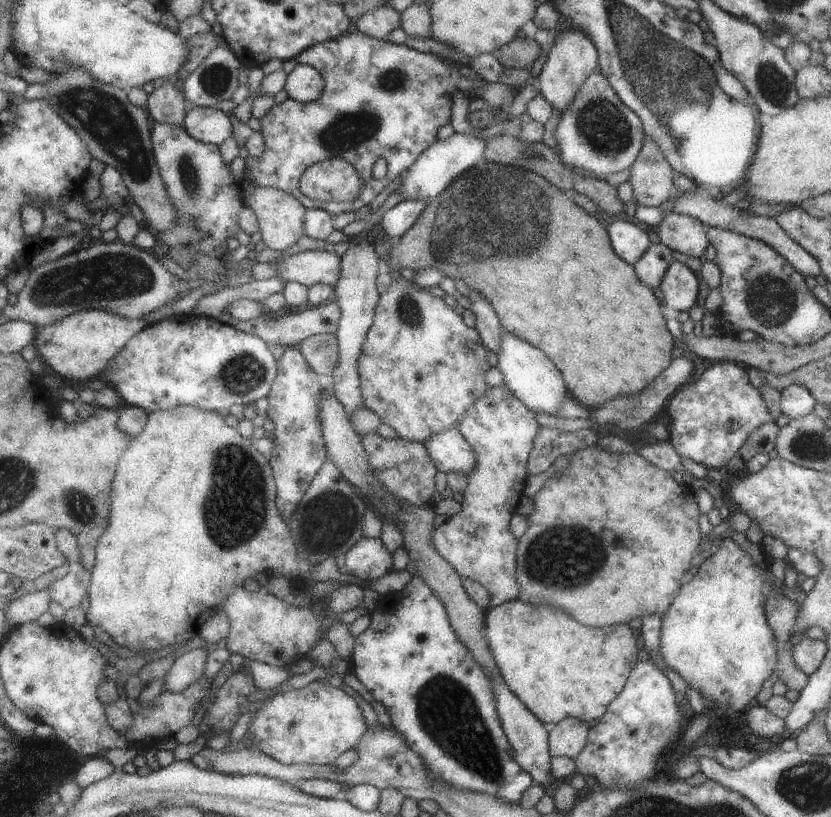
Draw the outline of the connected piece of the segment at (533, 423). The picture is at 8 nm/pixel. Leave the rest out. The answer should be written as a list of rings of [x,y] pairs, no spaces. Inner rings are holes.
[[[503,384],[489,386],[479,398],[475,398],[463,418],[457,422],[457,431],[471,448],[475,466],[468,476],[467,484],[462,491],[461,508],[457,514],[447,517],[441,526],[431,530],[431,546],[435,554],[449,564],[460,577],[481,584],[489,596],[489,608],[517,599],[519,586],[515,582],[515,550],[517,539],[508,530],[508,523],[514,514],[516,503],[523,494],[526,482],[526,460],[532,448],[533,438],[537,434],[537,420],[534,412],[524,408],[521,400],[513,396]]]

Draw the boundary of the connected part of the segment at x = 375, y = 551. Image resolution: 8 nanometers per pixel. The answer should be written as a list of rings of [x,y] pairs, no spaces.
[[[361,536],[343,555],[343,570],[355,578],[373,581],[391,572],[392,556],[379,539]]]

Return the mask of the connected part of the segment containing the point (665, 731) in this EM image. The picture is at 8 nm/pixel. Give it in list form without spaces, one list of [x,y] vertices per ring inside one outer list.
[[[641,653],[639,659],[633,664],[633,668],[631,668],[631,672],[629,672],[627,681],[619,695],[611,700],[604,716],[597,720],[597,724],[593,728],[588,728],[587,742],[581,748],[581,752],[572,760],[575,772],[584,778],[588,776],[595,778],[600,787],[604,788],[637,786],[645,780],[657,779],[661,774],[656,775],[653,771],[655,764],[657,764],[661,752],[679,734],[679,724],[681,724],[682,717],[676,708],[674,691],[669,680],[661,670],[657,670],[648,662],[645,654]]]

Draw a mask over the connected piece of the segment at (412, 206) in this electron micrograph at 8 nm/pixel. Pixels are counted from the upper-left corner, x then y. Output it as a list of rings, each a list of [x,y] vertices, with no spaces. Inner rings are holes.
[[[405,198],[405,200],[395,204],[393,208],[387,210],[381,216],[381,220],[379,220],[381,228],[392,240],[400,238],[401,234],[407,232],[407,228],[412,226],[413,222],[419,218],[419,214],[421,214],[425,206],[423,200]]]

